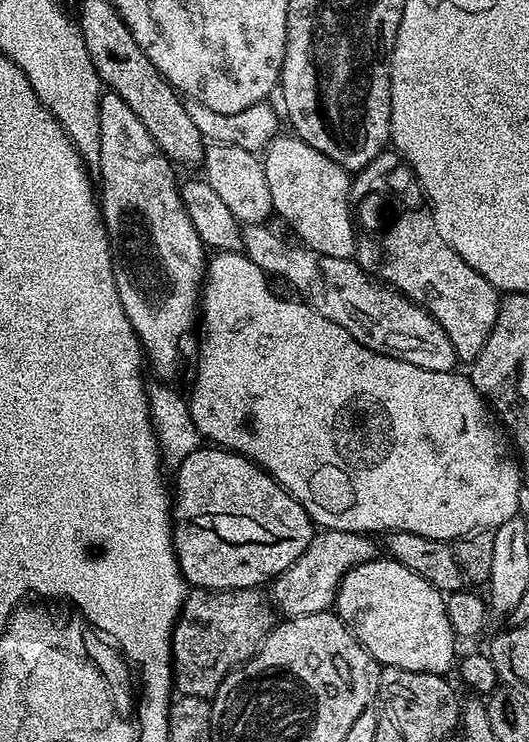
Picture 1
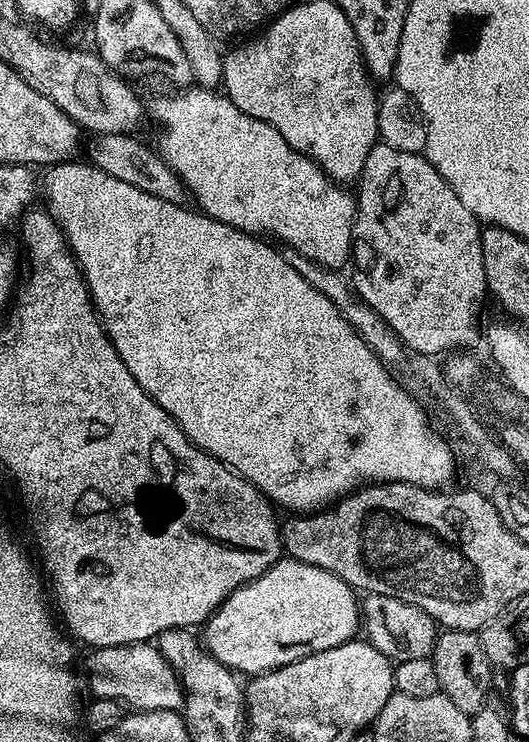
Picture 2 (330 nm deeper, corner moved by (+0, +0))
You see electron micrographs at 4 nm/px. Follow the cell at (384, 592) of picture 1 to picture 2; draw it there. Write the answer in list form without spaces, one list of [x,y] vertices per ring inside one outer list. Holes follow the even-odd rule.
[[[281,558],[257,580],[242,585],[228,595],[226,602],[222,602],[220,609],[203,625],[202,643],[218,663],[225,664],[233,672],[248,678],[261,676],[263,672],[298,662],[311,652],[330,650],[353,639],[362,628],[362,604],[356,596],[354,589],[342,578],[330,574],[330,570]]]

